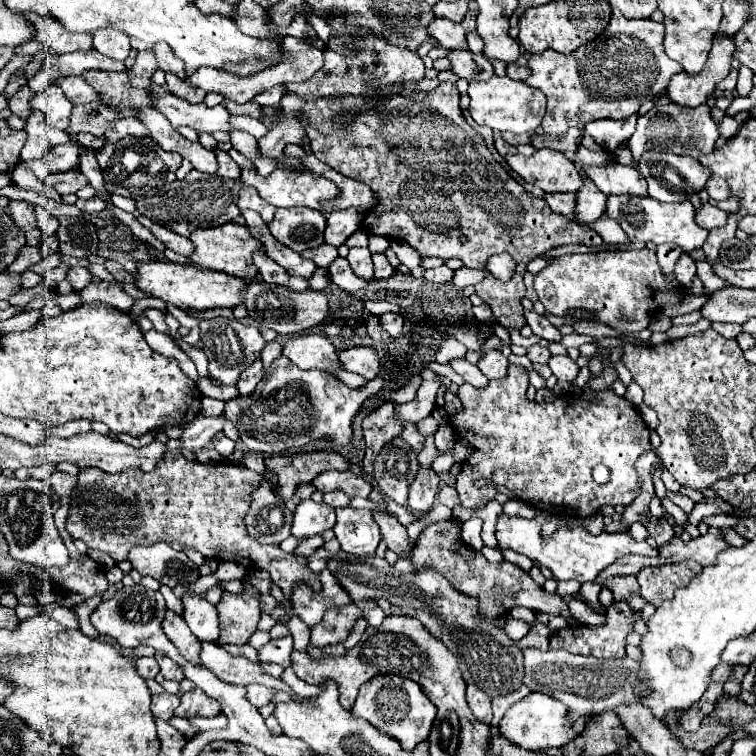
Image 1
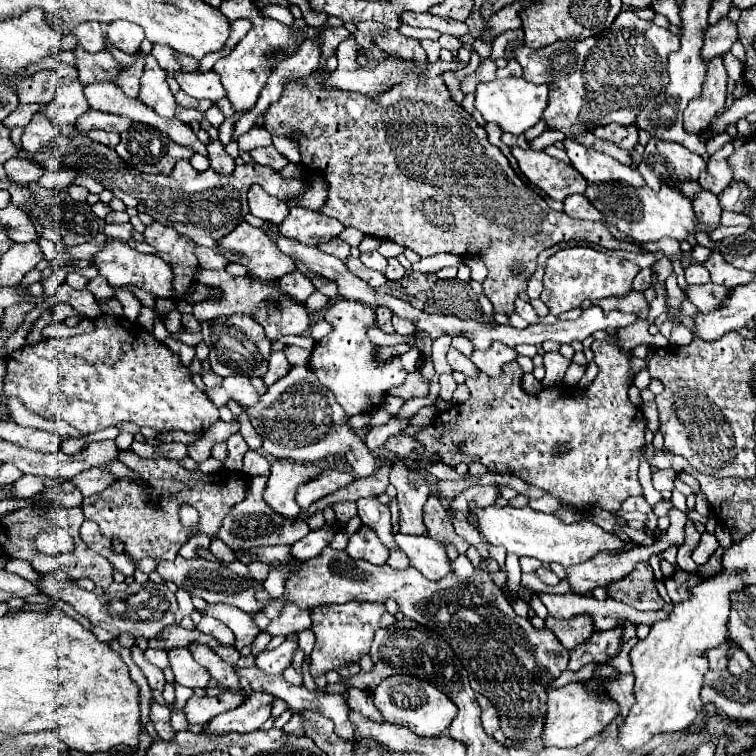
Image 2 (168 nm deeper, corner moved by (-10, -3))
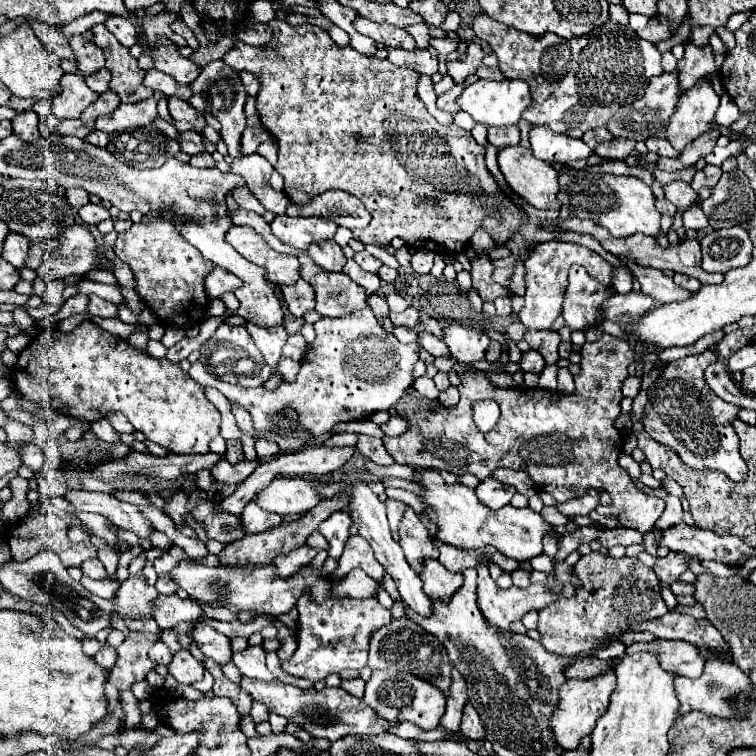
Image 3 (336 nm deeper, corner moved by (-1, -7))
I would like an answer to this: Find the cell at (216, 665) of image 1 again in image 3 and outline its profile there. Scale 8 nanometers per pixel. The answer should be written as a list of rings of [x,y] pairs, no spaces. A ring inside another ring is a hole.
[[[243,678],[241,688],[245,692],[249,692],[253,696],[253,700],[263,702],[265,706],[269,706],[273,712],[285,716],[289,722],[297,724],[299,728],[307,730],[313,738],[329,738],[331,742],[345,738],[349,734],[369,734],[369,736],[377,736],[377,734],[385,734],[389,732],[393,726],[397,726],[399,722],[387,722],[385,718],[379,718],[379,714],[375,714],[375,710],[371,710],[371,706],[367,706],[363,702],[363,698],[351,696],[349,692],[345,692],[343,688],[297,688],[297,686],[289,686],[277,680],[271,682],[263,682],[263,680],[251,680],[251,678]]]

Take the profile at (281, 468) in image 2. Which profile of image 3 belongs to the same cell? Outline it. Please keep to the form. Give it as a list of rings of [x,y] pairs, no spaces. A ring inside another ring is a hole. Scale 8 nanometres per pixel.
[[[249,502],[241,514],[241,524],[245,526],[247,534],[259,534],[265,530],[271,530],[275,526],[281,526],[283,518],[279,514],[271,514],[261,510],[255,502]]]

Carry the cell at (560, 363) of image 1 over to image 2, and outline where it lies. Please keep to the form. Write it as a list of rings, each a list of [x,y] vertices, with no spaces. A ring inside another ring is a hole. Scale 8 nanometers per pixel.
[[[550,352],[550,354],[544,354],[544,368],[546,368],[546,376],[542,380],[542,384],[548,388],[548,386],[558,386],[562,376],[566,374],[570,366],[570,360],[564,358],[560,352]]]

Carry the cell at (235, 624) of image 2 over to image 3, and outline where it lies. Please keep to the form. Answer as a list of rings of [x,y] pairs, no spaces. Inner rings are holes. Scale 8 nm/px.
[[[159,594],[159,598],[155,598],[153,602],[153,620],[161,630],[173,628],[179,622],[195,622],[201,618],[201,614],[203,612],[197,602],[193,602],[191,598],[181,600],[177,594],[171,596]]]

